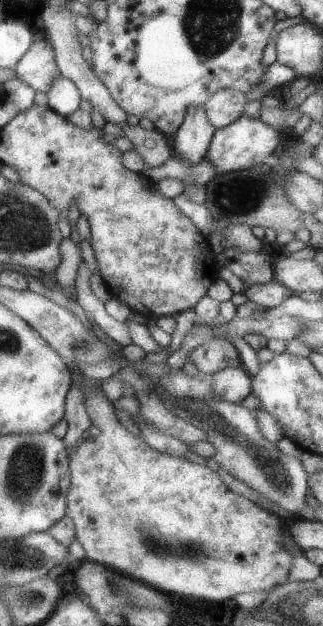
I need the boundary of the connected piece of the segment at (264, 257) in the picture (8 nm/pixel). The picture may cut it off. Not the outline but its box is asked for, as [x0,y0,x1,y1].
[224,249,274,287]

